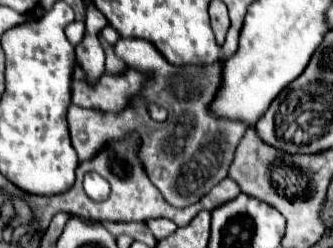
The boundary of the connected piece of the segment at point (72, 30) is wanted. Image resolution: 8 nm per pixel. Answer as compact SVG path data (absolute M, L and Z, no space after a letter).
M72 21L68 27L66 27L66 37L72 45L78 45L82 39L84 39L84 33L86 33L86 25L84 21Z

